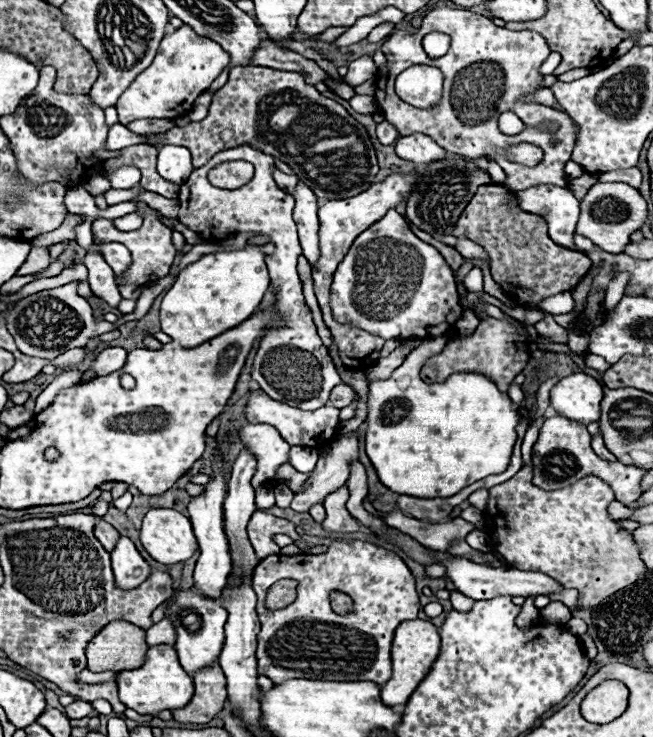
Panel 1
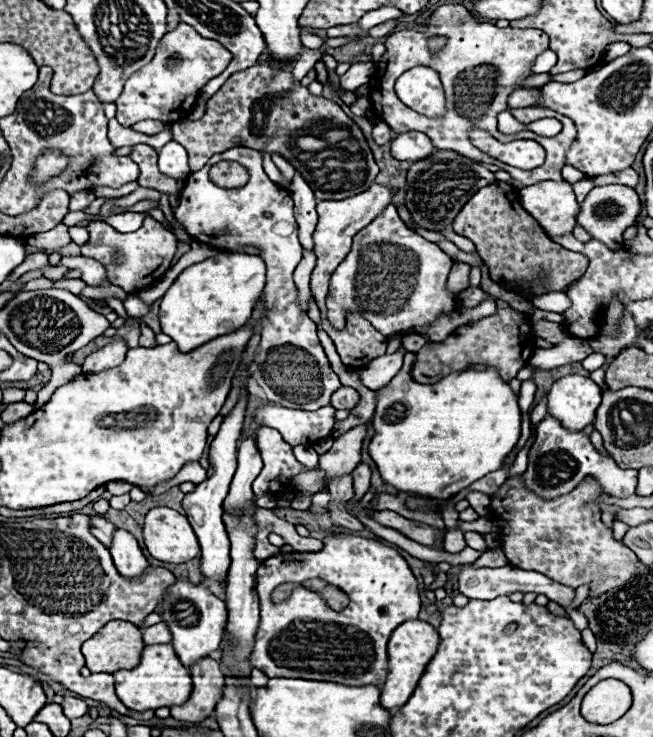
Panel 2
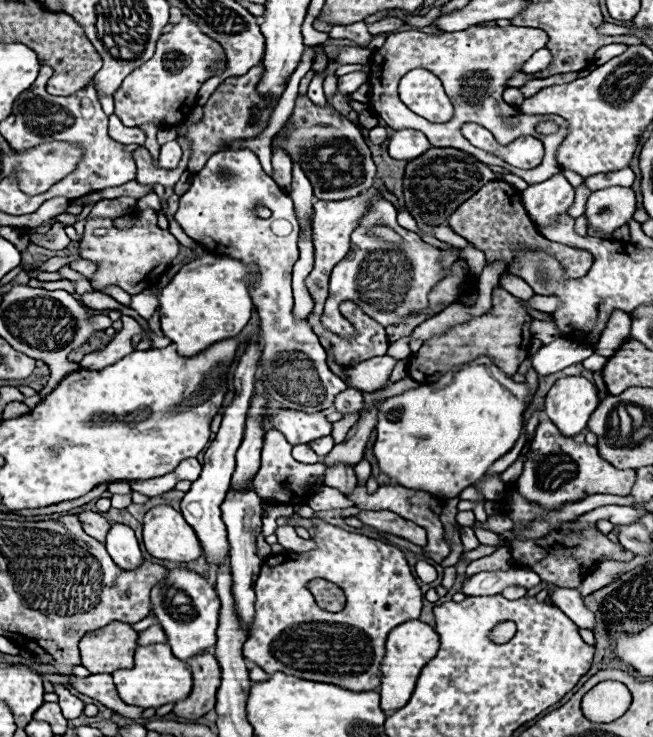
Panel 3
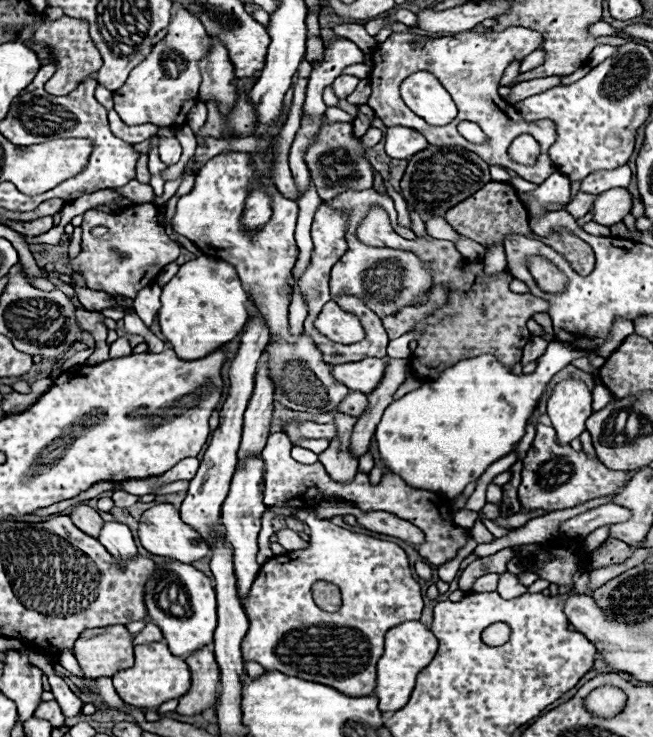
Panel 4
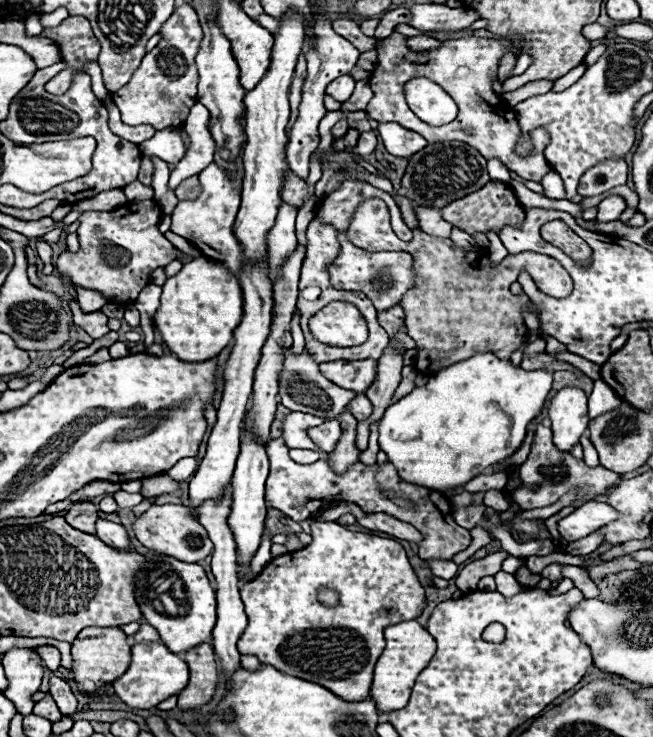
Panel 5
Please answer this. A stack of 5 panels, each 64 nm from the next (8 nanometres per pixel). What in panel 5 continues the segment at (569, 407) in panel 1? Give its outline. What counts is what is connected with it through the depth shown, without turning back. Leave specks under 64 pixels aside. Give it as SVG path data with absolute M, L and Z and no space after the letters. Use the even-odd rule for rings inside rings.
M562 388L548 408L554 444L560 452L570 452L588 428L586 394L582 388Z

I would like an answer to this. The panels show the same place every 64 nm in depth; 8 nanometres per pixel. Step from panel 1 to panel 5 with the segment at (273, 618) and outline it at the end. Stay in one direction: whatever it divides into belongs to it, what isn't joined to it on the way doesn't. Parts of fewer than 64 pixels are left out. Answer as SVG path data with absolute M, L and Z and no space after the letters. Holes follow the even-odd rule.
M310 520L310 528L310 546L274 558L252 582L246 582L240 588L248 626L240 636L238 650L242 654L256 656L262 664L274 666L284 674L316 682L342 700L358 702L370 694L374 666L386 644L384 628L402 620L416 618L418 606L424 600L424 588L420 586L418 576L398 542L372 534L350 532L336 522ZM320 588L338 592L340 604L336 608L326 608L318 600Z

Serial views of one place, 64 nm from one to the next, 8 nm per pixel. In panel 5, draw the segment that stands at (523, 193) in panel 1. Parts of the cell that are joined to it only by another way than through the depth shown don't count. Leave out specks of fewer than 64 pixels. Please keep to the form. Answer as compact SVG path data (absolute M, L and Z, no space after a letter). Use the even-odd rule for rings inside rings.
M548 172L544 178L542 178L542 186L544 186L544 194L548 198L556 198L556 200L564 200L564 184L562 184L562 178L558 176L558 172Z

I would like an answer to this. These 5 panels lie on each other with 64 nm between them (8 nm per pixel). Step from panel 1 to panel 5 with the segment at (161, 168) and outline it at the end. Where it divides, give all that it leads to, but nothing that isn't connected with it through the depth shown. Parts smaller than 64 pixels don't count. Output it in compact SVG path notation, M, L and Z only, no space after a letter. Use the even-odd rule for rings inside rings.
M164 128L164 130L158 130L150 140L142 142L140 152L144 156L156 156L156 158L162 158L164 162L176 164L184 158L186 144L180 136L180 130Z

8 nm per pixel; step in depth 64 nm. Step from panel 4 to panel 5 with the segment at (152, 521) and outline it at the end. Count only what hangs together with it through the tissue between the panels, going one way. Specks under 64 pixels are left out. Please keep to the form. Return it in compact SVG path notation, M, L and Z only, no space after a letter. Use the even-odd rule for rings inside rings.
M164 504L148 508L142 516L136 518L134 534L146 548L156 550L158 554L178 558L182 562L198 562L214 550L214 544L208 538L204 526L198 522L196 516L192 516L192 510L182 504Z

